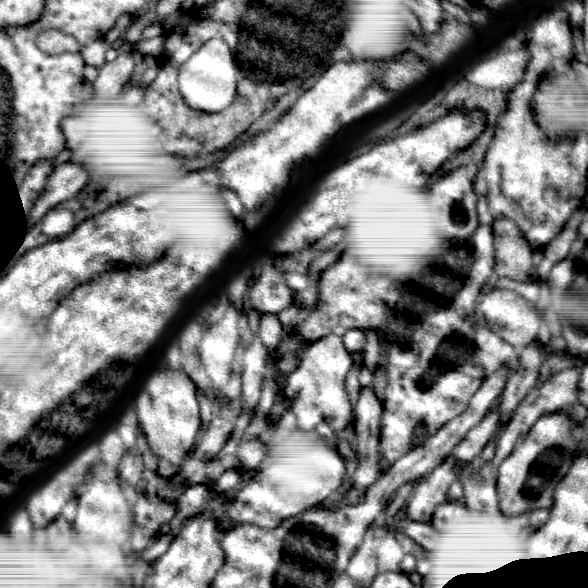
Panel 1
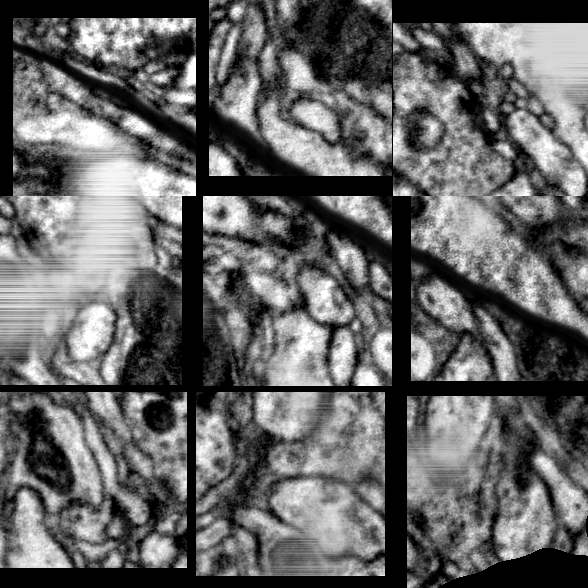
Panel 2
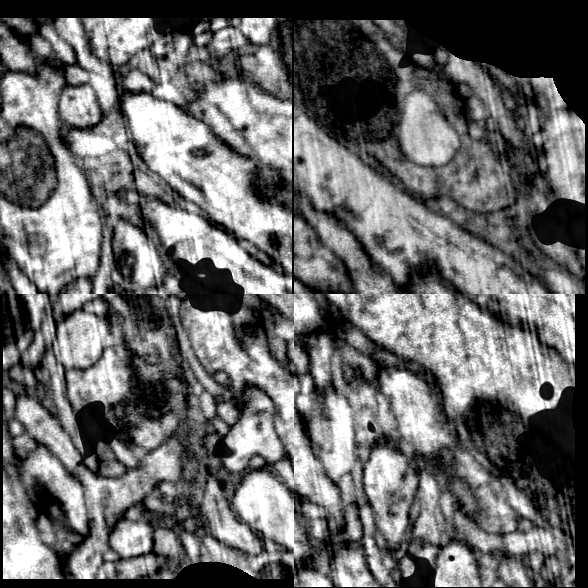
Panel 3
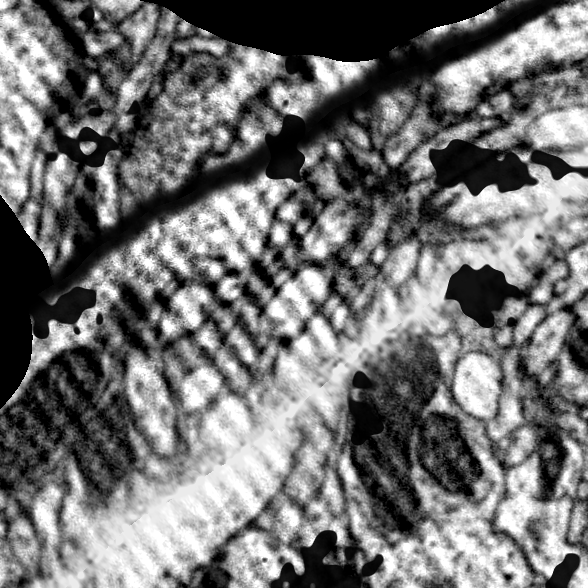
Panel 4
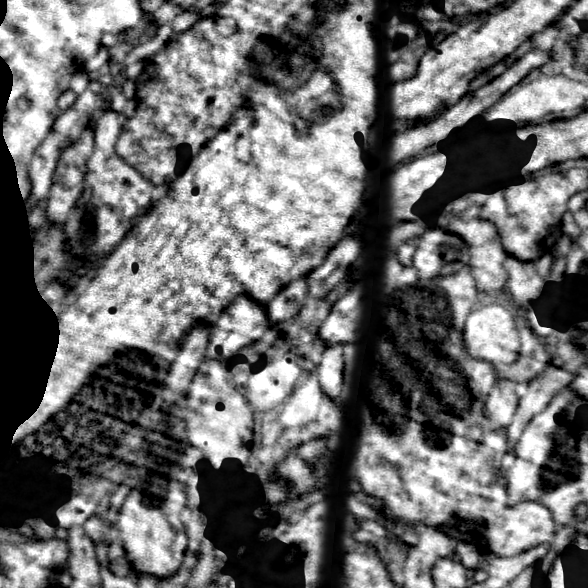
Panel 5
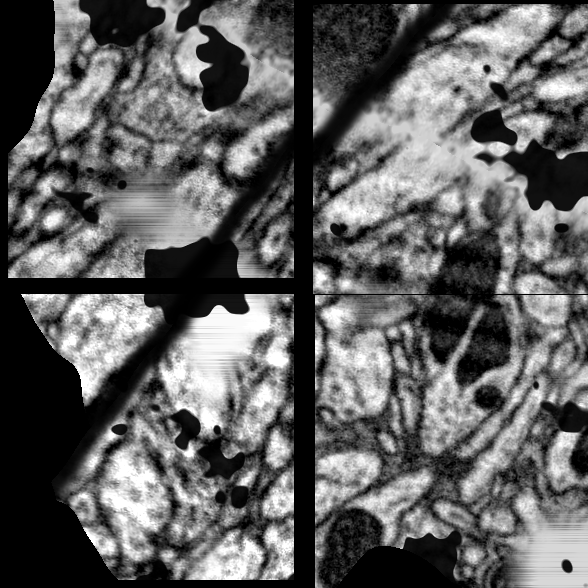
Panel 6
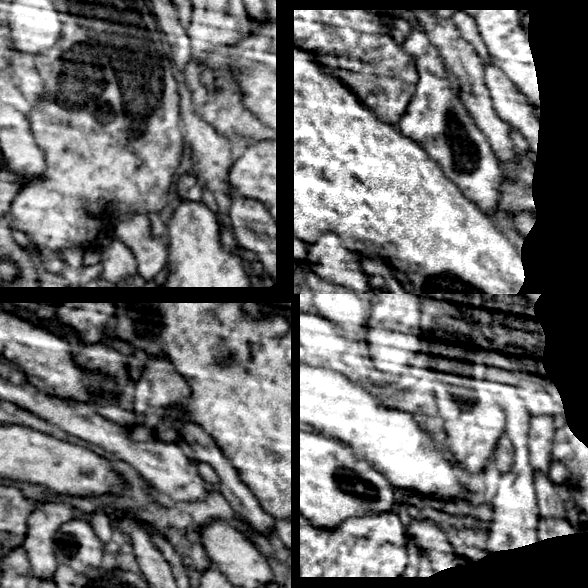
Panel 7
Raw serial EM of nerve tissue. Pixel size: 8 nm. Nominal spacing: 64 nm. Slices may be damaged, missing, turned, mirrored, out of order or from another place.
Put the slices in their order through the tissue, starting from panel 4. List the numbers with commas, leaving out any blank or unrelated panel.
4, 7, 5, 2, 6, 1, 3

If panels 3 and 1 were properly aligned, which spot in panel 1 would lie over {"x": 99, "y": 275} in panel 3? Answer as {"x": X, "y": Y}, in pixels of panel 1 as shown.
{"x": 487, "y": 221}

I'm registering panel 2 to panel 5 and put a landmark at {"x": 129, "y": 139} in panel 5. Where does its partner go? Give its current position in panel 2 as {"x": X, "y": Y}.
{"x": 493, "y": 165}

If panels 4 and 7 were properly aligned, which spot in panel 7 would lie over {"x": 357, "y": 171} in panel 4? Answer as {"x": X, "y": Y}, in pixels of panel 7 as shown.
{"x": 150, "y": 428}

